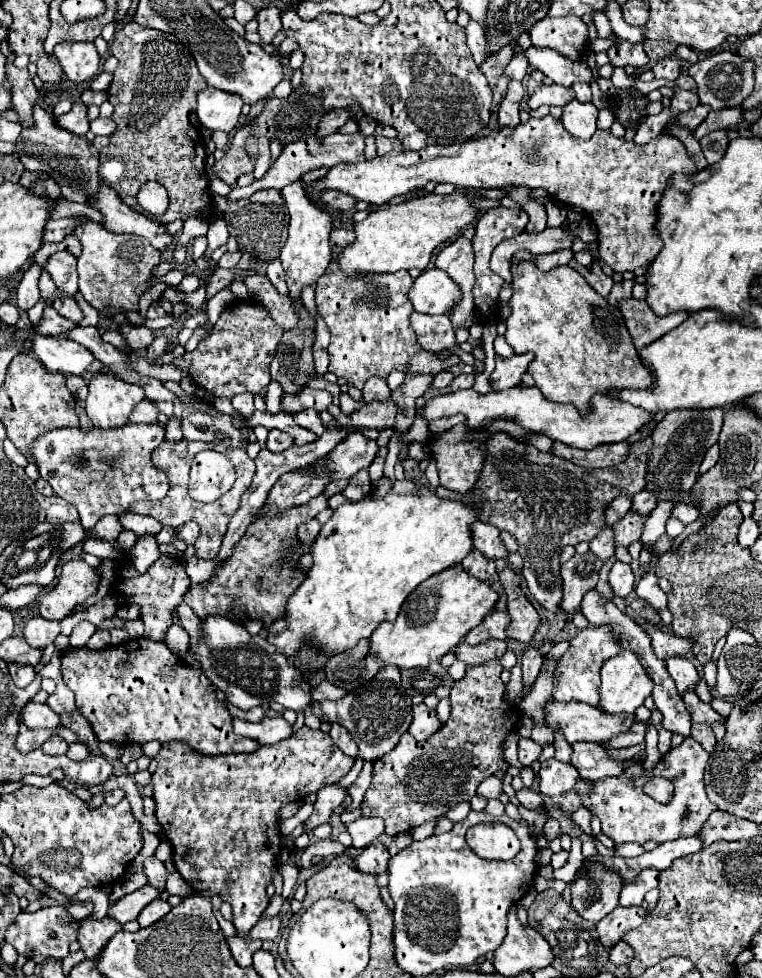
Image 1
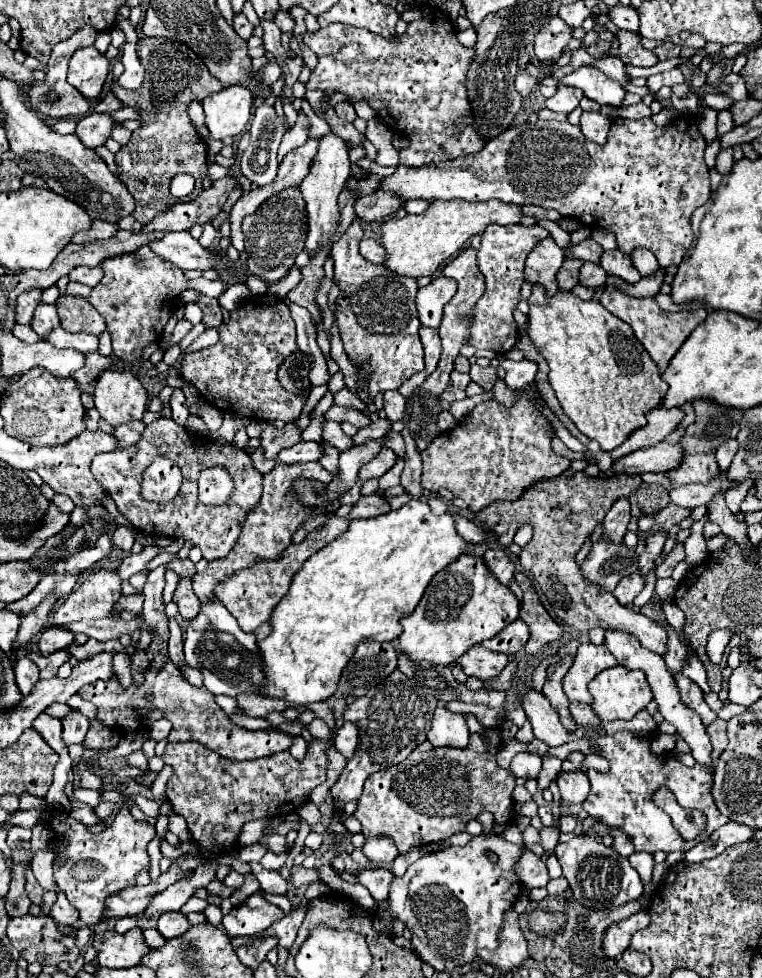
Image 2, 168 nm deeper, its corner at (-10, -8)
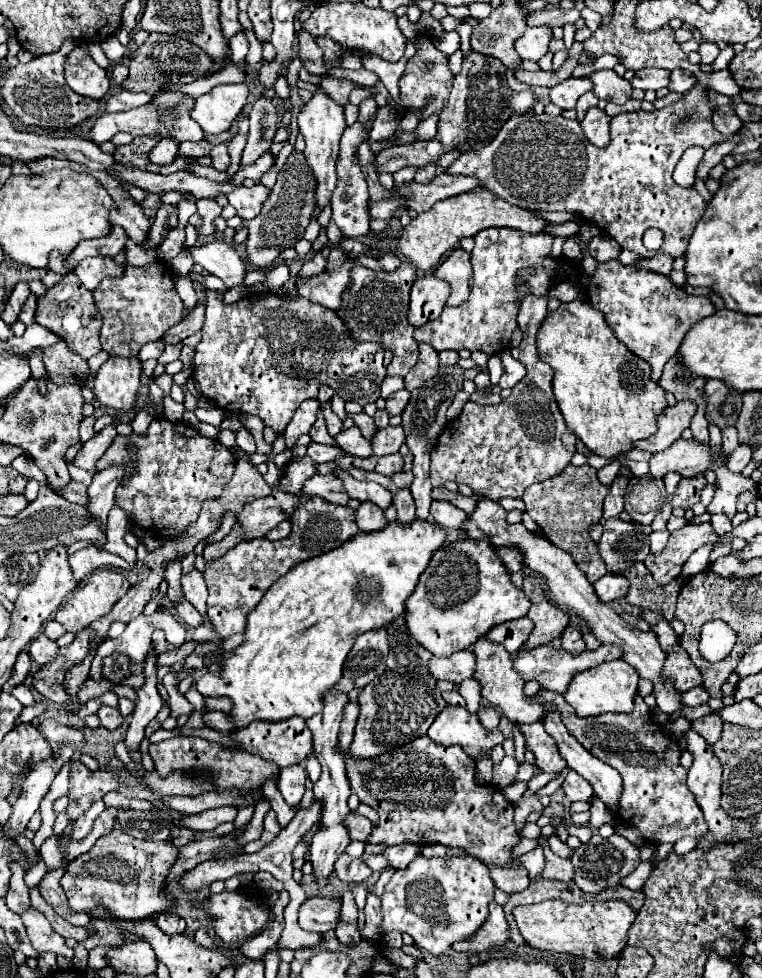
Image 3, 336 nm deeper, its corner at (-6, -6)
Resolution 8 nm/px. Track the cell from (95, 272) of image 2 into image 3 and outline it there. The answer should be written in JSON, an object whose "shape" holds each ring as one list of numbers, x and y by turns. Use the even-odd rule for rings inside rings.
{"shape":[[88,257,80,261,74,273,86,289,94,291,104,277,122,277,124,265,118,265,112,257]]}

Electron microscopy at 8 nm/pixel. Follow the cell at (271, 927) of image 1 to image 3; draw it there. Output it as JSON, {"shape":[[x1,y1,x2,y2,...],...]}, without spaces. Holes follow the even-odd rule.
{"shape":[[314,897,304,901,298,921,306,931,334,931,340,923,340,901,334,897]]}

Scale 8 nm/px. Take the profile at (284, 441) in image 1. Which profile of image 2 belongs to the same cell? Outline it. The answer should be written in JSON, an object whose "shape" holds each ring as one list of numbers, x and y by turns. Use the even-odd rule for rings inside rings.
{"shape":[[300,441,294,447,282,449,278,455,280,463,296,463,296,461,318,461,322,455,320,443,314,441]]}

